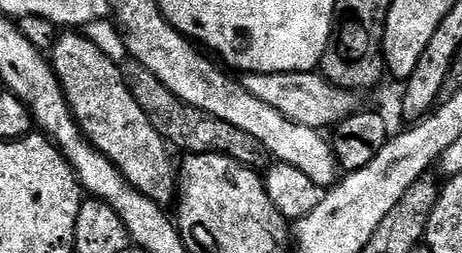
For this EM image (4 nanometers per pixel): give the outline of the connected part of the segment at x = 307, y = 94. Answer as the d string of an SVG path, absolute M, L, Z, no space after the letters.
M291 71L290 73L248 73L243 76L244 87L258 101L270 105L270 109L278 109L282 117L290 117L298 125L306 125L317 129L335 128L337 123L347 119L357 110L357 96L345 87L335 87L323 75L311 71Z

